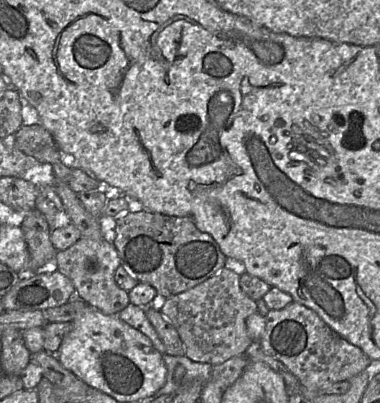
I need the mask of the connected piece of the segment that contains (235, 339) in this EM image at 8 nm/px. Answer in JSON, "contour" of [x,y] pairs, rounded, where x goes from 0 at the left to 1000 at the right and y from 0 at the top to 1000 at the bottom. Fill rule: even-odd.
{"contour":[[[587,663],[529,705],[411,754],[471,826],[487,881],[503,893],[574,906],[611,886],[645,881],[666,851],[647,794],[679,774],[676,752],[642,727],[629,692],[621,675]]]}

